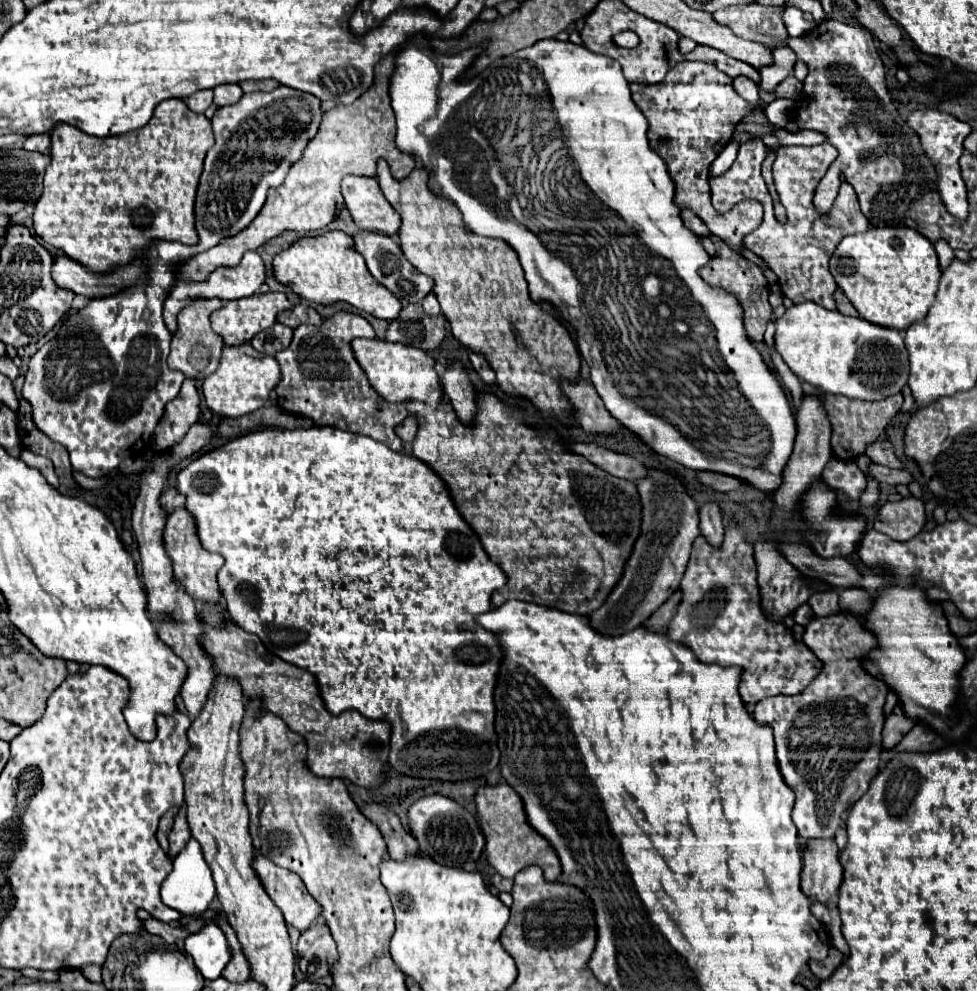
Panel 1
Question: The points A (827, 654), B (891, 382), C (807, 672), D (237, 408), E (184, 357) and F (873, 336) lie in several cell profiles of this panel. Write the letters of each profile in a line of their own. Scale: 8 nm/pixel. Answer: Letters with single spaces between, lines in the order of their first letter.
A
B F
C
D
E

